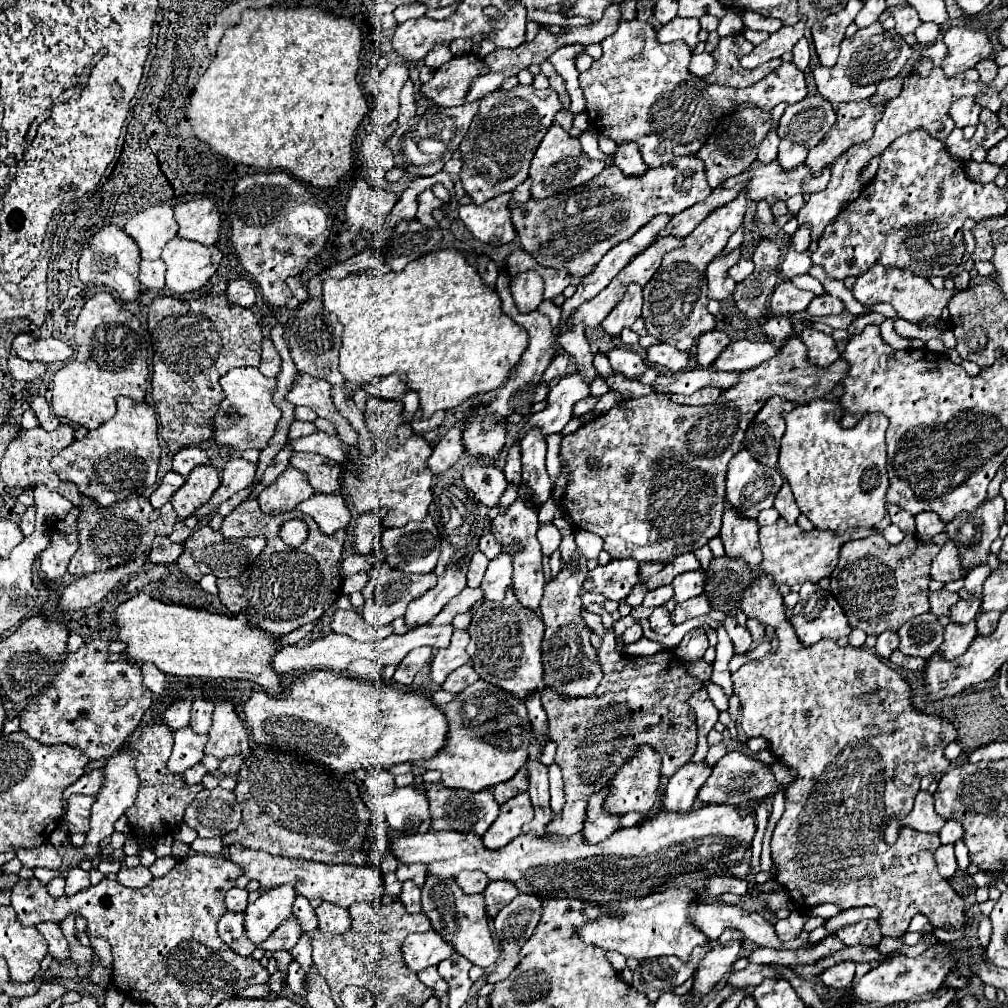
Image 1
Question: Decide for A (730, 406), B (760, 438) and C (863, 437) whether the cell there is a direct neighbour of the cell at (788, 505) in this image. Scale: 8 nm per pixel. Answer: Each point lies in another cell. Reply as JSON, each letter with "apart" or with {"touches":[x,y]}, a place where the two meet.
{"A":"apart","B":"apart","C":{"touches":[793,496]}}

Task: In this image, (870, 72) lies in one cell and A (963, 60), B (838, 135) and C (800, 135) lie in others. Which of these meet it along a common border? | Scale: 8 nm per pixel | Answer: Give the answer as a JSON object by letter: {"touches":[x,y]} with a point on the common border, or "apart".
{"A":"apart","B":{"touches":[850,102]},"C":{"touches":[827,100]}}

